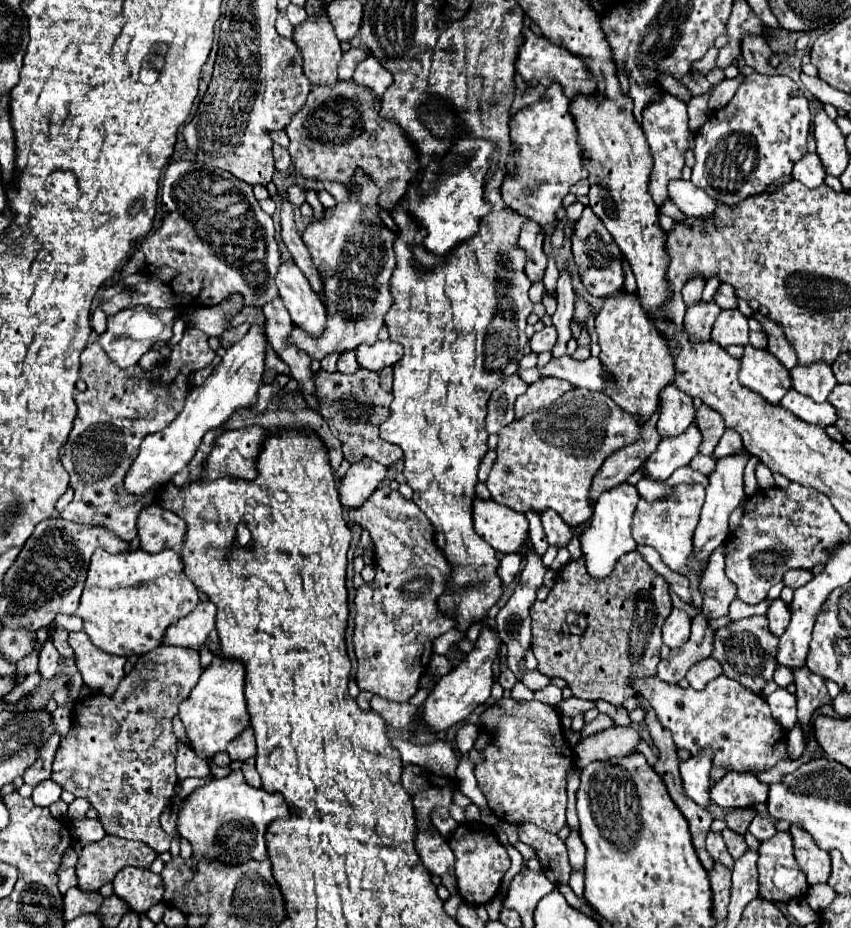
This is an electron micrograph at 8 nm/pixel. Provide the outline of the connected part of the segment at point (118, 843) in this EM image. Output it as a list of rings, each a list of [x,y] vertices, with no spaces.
[[[106,834],[100,842],[84,846],[78,864],[76,864],[76,874],[78,874],[78,888],[82,890],[100,890],[106,882],[112,882],[118,870],[124,866],[140,866],[140,868],[150,868],[152,860],[156,858],[156,852],[148,846],[142,844],[140,840],[124,840],[120,836],[110,836]]]

